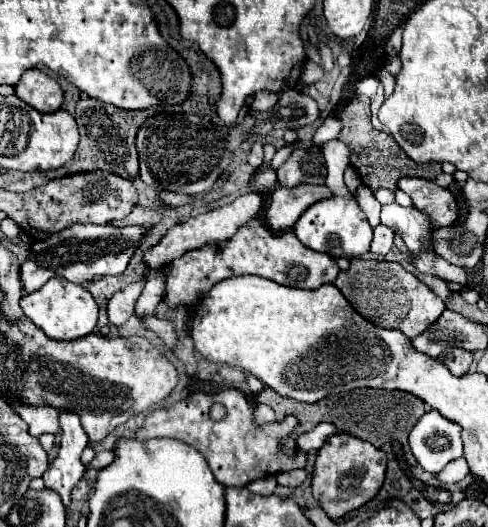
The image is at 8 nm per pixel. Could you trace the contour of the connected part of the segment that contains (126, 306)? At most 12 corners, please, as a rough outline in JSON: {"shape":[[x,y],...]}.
{"shape":[[149,270],[107,304],[109,322],[121,326],[139,298]]}

